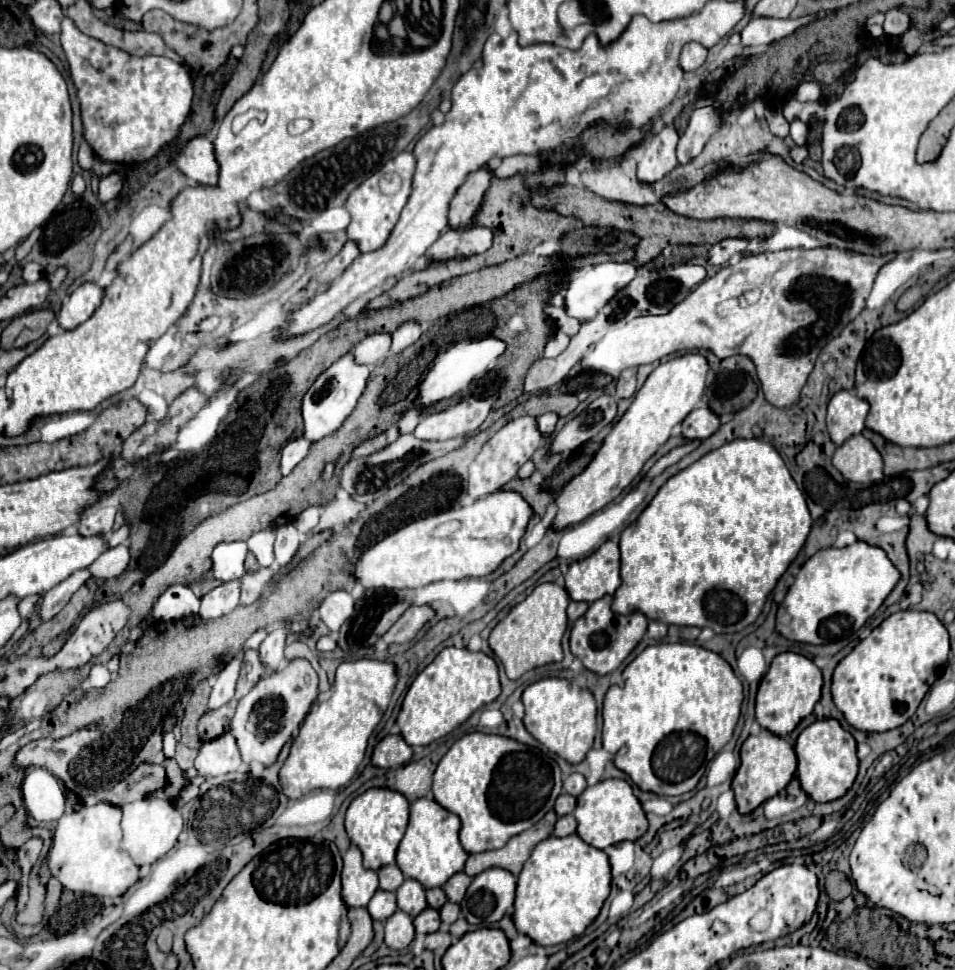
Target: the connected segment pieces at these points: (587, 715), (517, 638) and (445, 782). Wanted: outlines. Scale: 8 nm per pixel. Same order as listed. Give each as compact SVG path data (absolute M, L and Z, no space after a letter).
M558 677L540 679L524 689L522 703L526 709L524 725L534 739L568 763L580 763L586 757L596 735L596 703L588 689Z
M542 583L492 629L488 643L496 657L502 661L508 679L518 679L522 673L534 667L562 661L560 641L568 627L568 603L570 597L564 587L558 587L556 583Z
M468 733L440 759L432 783L434 801L460 817L460 843L466 853L500 849L510 837L530 829L562 793L558 763L510 737Z

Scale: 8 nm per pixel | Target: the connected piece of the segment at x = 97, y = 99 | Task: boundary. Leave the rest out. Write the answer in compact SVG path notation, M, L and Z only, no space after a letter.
M64 17L62 21L62 33L60 43L64 49L64 55L70 65L70 77L76 87L76 97L80 103L80 115L82 115L82 127L84 127L84 139L92 147L94 155L108 163L144 163L156 157L158 151L164 147L174 145L174 137L178 135L180 127L184 125L192 97L194 97L194 85L188 69L168 57L156 57L156 55L130 55L128 51L122 51L118 47L110 47L106 43L100 43L94 37L84 35L78 31L78 27Z

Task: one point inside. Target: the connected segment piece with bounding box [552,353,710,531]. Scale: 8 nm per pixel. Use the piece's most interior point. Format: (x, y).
(673, 389)

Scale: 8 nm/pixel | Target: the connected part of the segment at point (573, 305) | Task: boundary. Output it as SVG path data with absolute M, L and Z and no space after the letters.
M608 261L608 263L596 263L582 267L580 271L576 271L570 279L568 285L568 295L566 295L566 313L570 317L576 317L580 321L584 319L592 319L596 317L596 313L622 289L628 287L630 281L638 275L638 265L634 261L624 261L624 263L616 263L616 261Z

